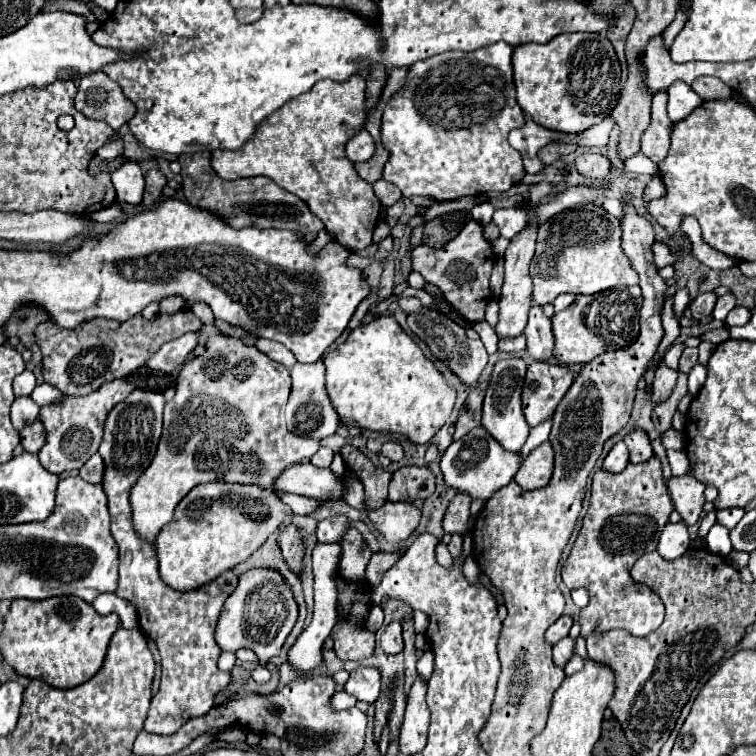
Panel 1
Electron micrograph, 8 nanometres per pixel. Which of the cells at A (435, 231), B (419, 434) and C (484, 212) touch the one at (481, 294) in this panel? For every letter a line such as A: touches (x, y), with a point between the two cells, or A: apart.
A: touches (448, 239)
B: apart
C: touches (477, 221)

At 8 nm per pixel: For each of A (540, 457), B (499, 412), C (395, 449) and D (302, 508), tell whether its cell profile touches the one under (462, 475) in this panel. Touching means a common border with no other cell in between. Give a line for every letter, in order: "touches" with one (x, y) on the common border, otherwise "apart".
A: touches (516, 471)
B: touches (497, 440)
C: apart
D: apart

